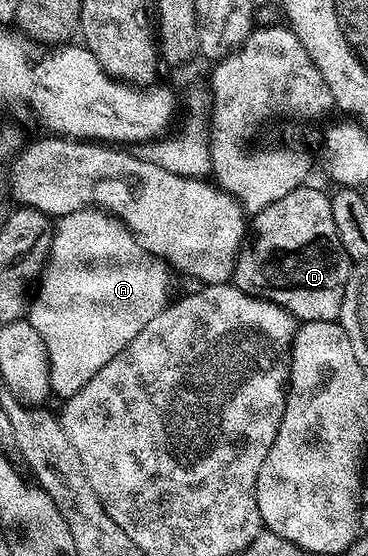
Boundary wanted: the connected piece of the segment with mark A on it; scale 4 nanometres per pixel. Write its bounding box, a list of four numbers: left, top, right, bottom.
[29,208,169,400]

